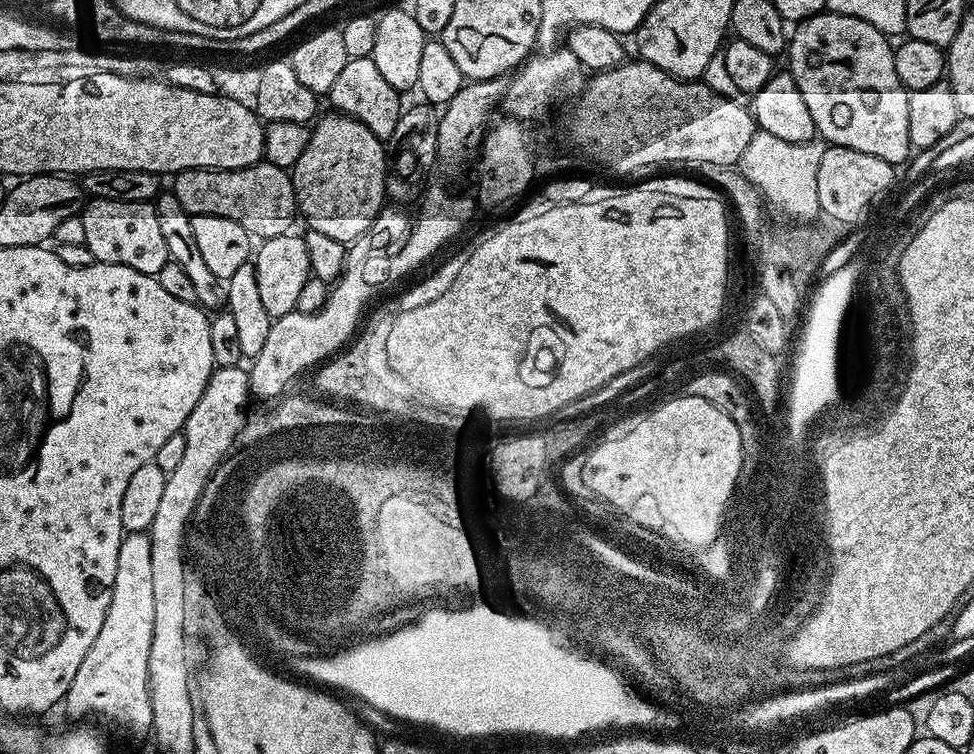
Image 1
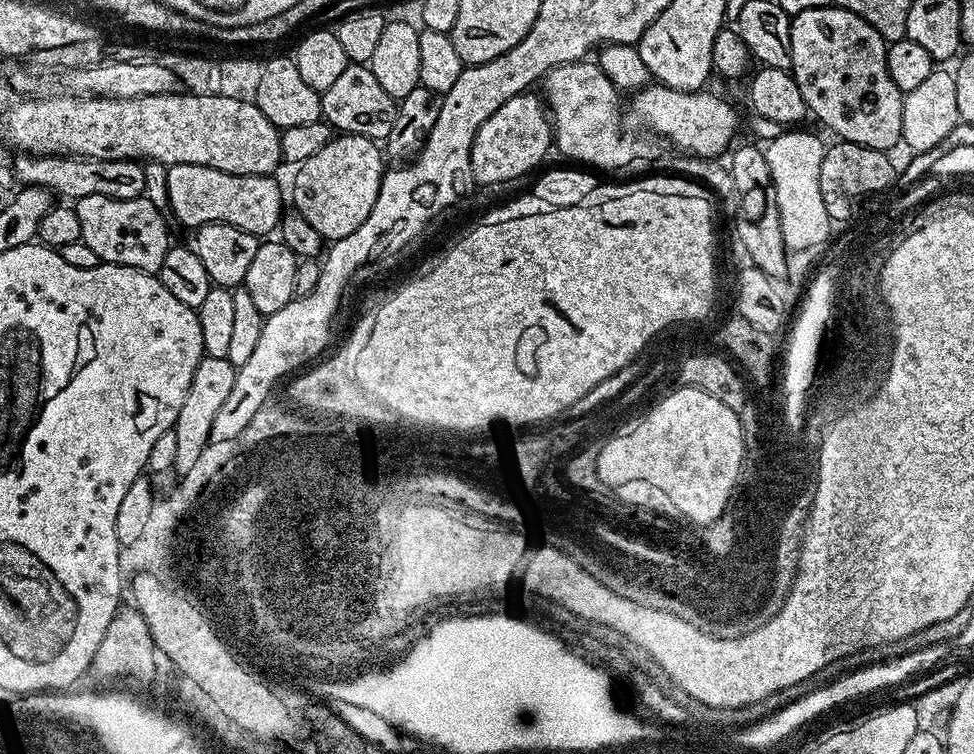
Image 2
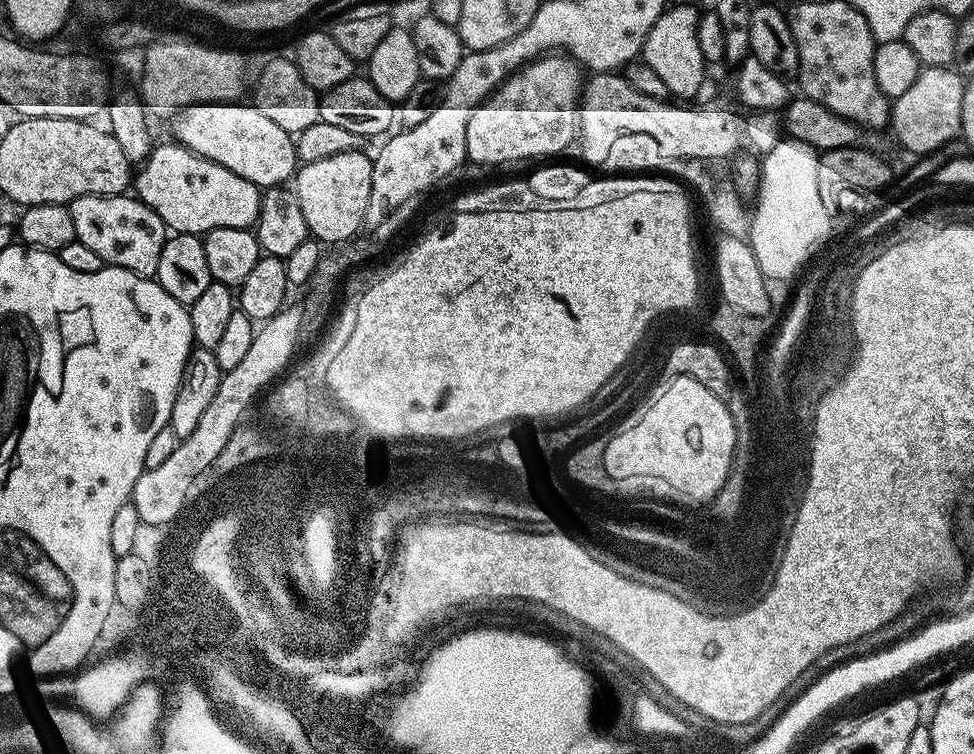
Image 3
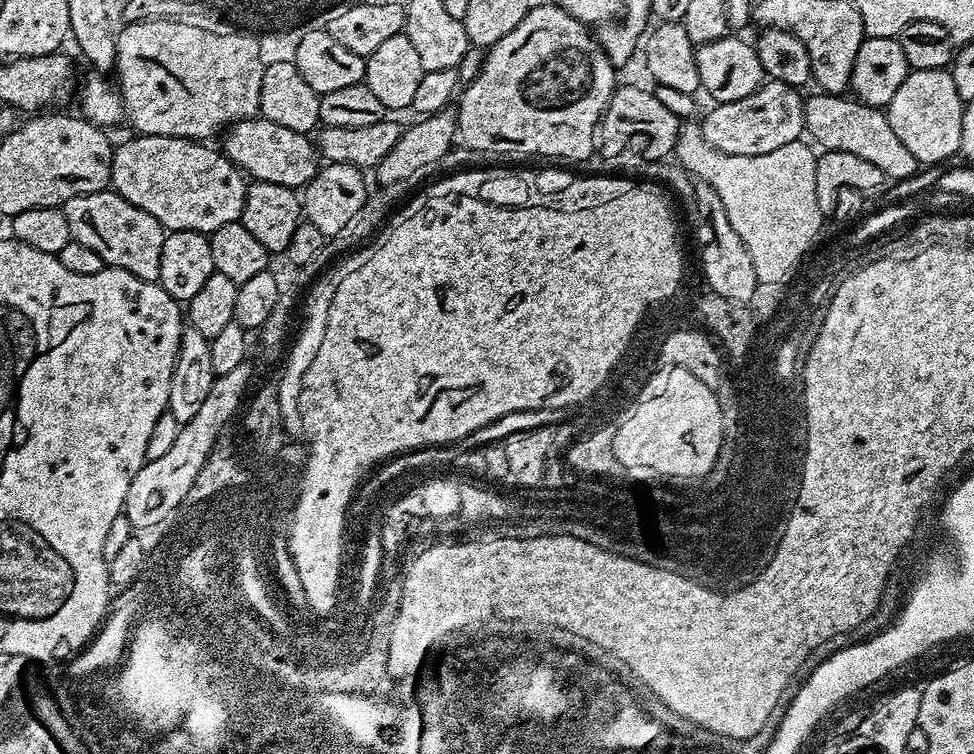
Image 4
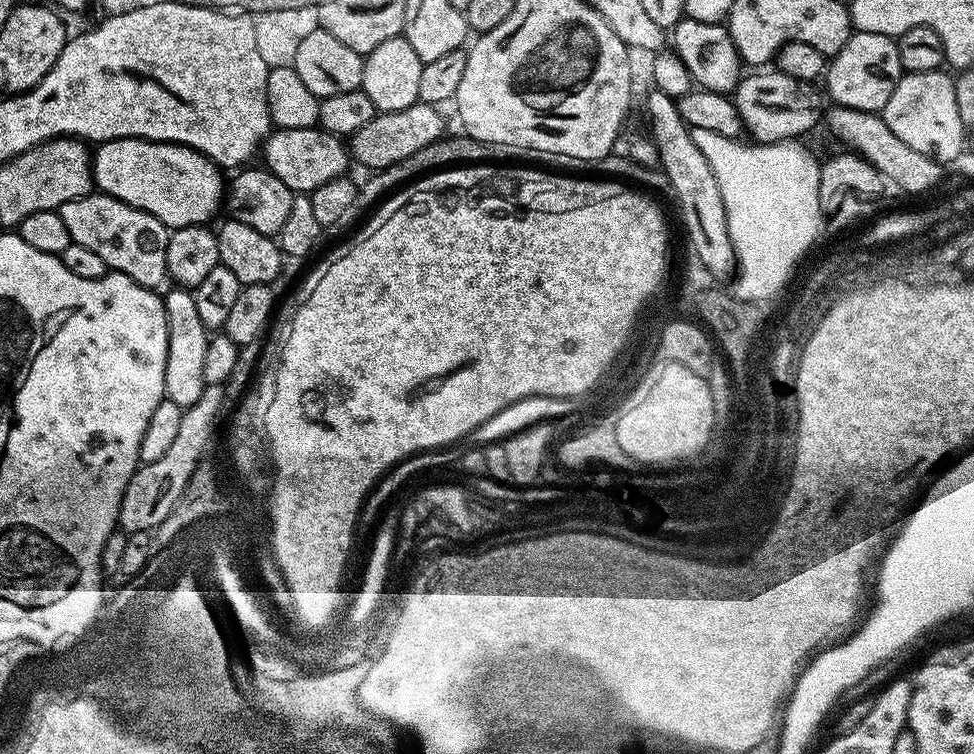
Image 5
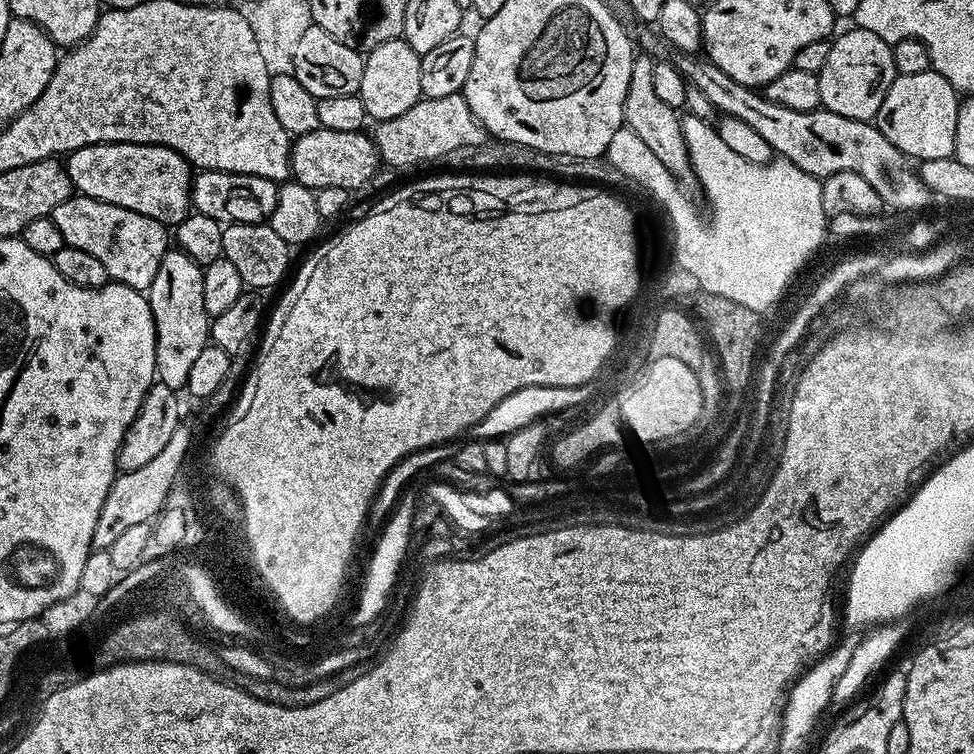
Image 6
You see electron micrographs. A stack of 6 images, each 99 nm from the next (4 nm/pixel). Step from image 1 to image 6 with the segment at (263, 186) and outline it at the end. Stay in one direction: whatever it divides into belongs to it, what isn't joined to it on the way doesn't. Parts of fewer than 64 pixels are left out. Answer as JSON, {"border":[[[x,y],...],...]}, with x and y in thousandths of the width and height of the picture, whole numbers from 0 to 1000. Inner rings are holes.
{"border":[[[89,191],[69,203],[68,221],[74,248],[81,259],[113,268],[117,273],[129,273],[129,279],[150,284],[150,289],[158,289],[166,298],[186,297],[198,280],[198,224],[189,208],[165,191]]]}

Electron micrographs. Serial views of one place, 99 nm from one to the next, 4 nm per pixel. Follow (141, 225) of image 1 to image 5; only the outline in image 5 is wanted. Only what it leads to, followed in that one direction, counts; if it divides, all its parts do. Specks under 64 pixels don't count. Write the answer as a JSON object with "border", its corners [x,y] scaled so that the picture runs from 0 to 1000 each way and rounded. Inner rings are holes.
{"border":[[[91,257],[73,265],[60,280],[64,294],[68,294],[68,305],[72,305],[75,324],[97,332],[112,358],[129,363],[138,369],[140,377],[157,385],[163,383],[163,377],[172,371],[170,326],[175,304],[162,294],[158,284],[150,284],[121,263],[106,257]]]}

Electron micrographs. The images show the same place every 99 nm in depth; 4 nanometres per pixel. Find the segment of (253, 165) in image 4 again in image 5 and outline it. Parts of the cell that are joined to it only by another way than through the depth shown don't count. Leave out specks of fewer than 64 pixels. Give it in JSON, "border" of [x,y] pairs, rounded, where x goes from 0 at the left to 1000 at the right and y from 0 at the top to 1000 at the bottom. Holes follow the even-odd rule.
{"border":[[[328,167],[310,172],[289,170],[276,175],[269,192],[270,207],[270,221],[290,236],[301,257],[319,257],[326,252],[326,247],[335,247],[335,241],[350,237],[359,219],[356,190]]]}

